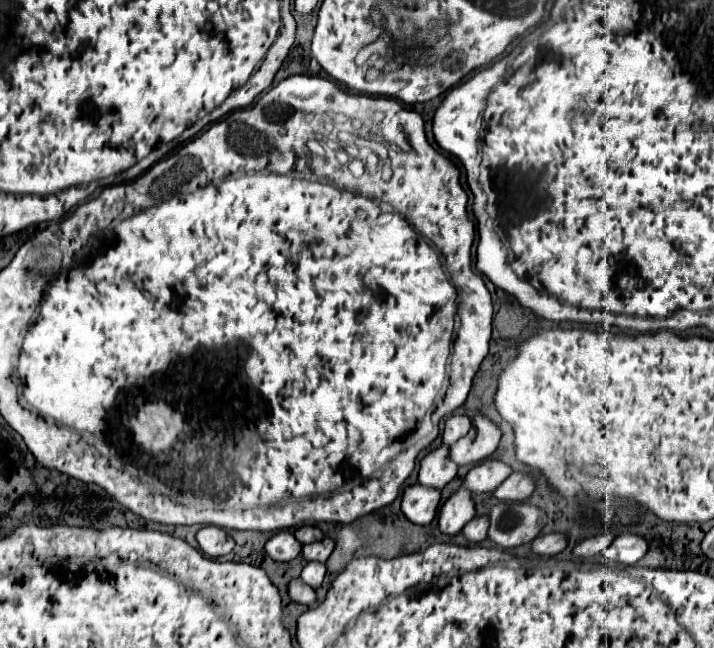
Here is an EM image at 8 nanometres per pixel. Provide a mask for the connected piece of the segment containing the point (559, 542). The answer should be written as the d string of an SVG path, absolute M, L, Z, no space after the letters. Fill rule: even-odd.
M546 534L538 536L532 542L532 552L540 556L554 556L566 548L566 536L564 534Z

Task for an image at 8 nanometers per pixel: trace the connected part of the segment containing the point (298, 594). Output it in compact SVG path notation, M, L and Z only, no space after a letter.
M296 578L296 580L290 582L288 594L290 594L290 598L292 598L294 602L304 604L304 606L310 606L310 604L316 602L316 592L314 592L314 588L310 588L308 584L304 584L300 578Z

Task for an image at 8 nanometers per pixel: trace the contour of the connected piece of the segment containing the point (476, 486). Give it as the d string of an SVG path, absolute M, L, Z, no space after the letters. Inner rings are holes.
M484 460L476 464L464 478L464 490L470 494L490 494L494 492L508 476L512 474L510 466L500 460Z

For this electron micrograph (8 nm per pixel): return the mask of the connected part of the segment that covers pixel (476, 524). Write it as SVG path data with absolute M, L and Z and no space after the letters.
M476 516L462 528L464 538L472 544L482 542L486 538L486 532L488 532L488 518L486 516Z

